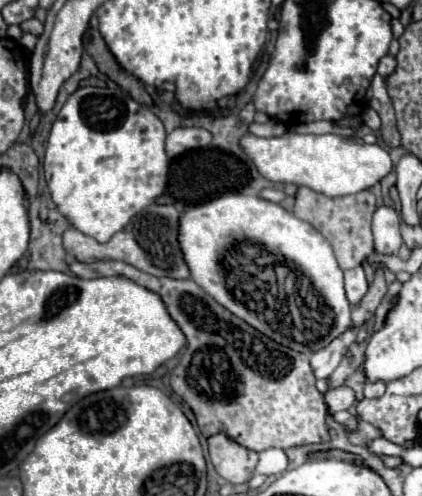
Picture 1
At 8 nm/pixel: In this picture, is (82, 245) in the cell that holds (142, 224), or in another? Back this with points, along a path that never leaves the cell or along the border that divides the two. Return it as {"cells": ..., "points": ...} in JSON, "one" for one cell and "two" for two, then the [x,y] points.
{"cells":"one","points":[[102,249]]}

